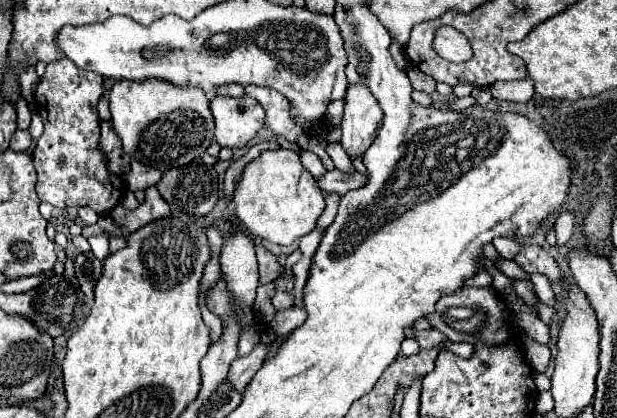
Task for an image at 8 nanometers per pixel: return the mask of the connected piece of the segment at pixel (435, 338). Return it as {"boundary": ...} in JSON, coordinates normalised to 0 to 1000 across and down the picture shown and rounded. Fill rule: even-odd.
{"boundary":[[[669,789],[669,809],[679,818],[682,833],[695,837],[695,833],[705,833],[718,818],[724,818],[724,804],[708,794],[708,789]]]}

